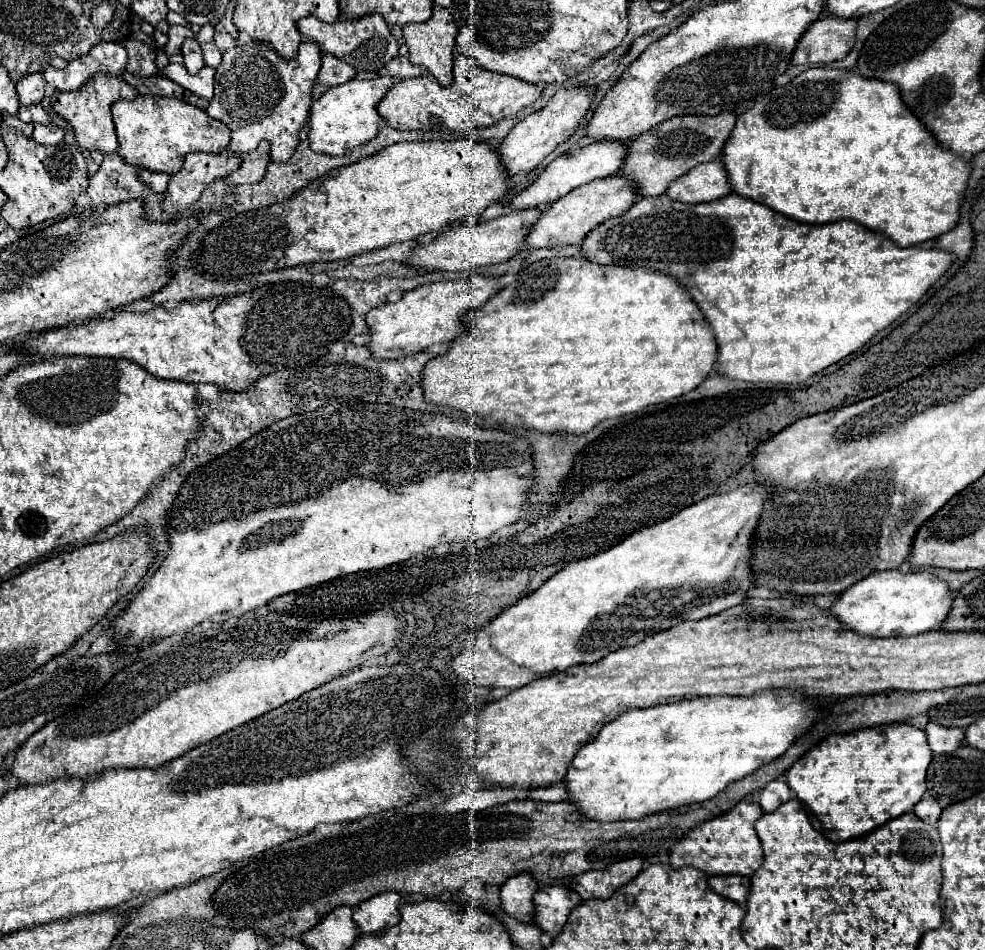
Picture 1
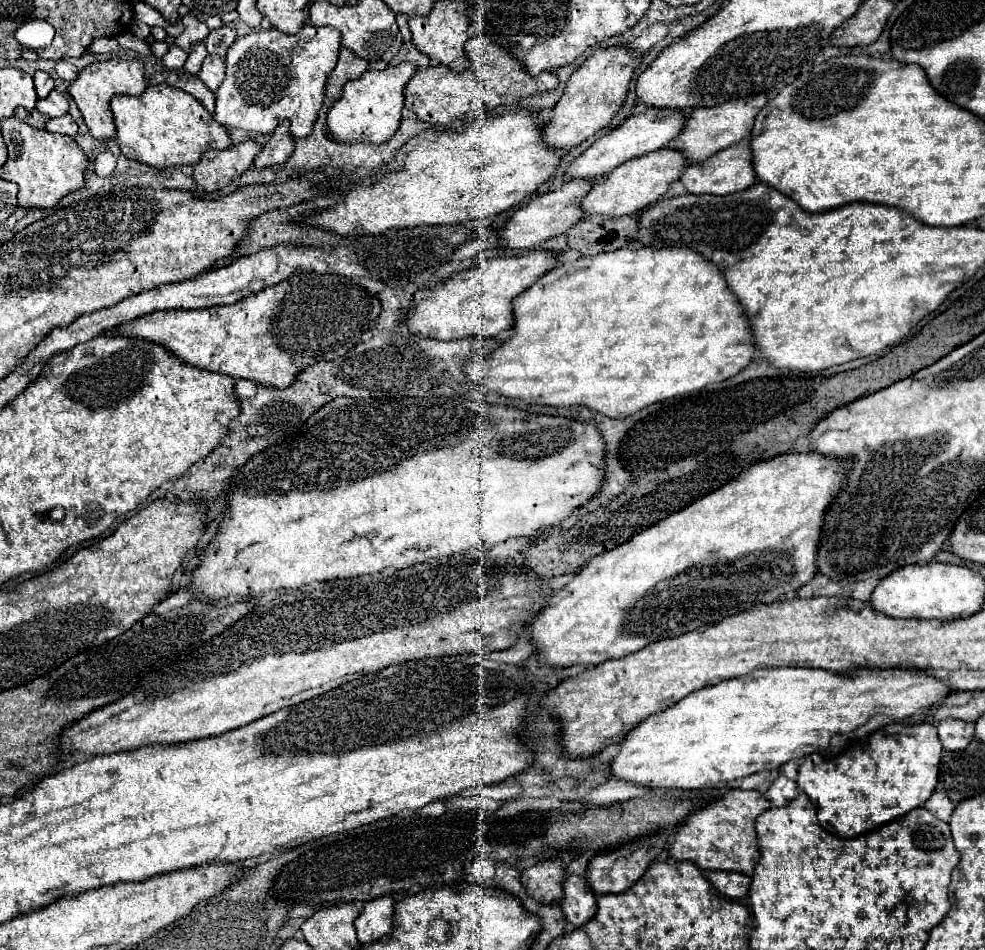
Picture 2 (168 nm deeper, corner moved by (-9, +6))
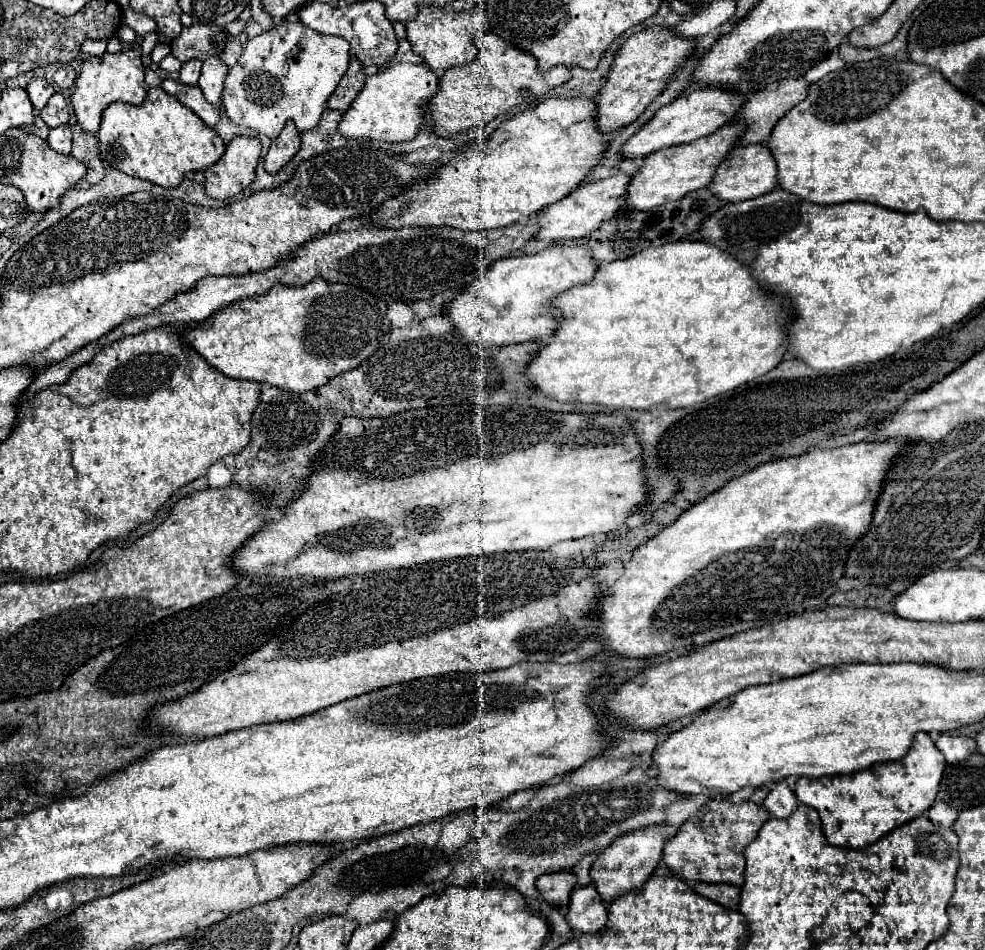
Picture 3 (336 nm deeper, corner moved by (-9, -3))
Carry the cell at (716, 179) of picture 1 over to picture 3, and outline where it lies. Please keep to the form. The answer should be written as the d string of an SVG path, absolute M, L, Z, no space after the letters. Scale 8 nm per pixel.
M758 143L758 145L746 145L746 147L736 145L736 149L732 149L724 157L724 161L718 165L708 189L712 191L714 197L718 197L724 203L740 203L746 199L754 199L756 195L770 193L776 185L778 185L776 161L774 161L772 153L768 151L768 147Z

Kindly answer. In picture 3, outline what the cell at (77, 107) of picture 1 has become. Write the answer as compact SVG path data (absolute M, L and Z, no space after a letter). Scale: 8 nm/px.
M140 47L128 49L122 53L104 53L100 57L92 57L84 63L80 75L76 77L74 83L74 93L72 93L72 105L74 113L78 117L80 127L86 133L96 135L100 129L100 117L102 111L114 103L114 101L124 101L124 103L142 103L146 97L146 87L144 87L144 65L140 61Z

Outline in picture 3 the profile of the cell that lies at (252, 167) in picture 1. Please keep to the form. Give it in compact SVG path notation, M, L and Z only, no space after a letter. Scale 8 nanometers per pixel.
M292 121L286 123L282 133L272 141L266 157L264 157L264 169L268 173L278 173L300 149L300 133L292 125Z

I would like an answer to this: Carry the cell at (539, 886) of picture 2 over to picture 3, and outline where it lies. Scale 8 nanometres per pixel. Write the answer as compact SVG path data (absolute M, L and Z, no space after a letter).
M566 871L542 875L536 881L536 889L544 897L544 901L548 901L550 905L558 903L560 909L568 907L570 893L572 893L574 885L576 885L576 875L574 873L566 873Z

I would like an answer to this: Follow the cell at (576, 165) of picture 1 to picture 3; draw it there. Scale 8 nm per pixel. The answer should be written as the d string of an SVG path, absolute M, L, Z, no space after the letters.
M724 89L688 91L682 97L674 99L672 103L660 107L656 111L656 115L624 143L620 157L638 159L638 157L646 157L654 151L660 151L664 147L674 147L674 145L682 145L682 143L690 143L700 137L706 137L706 135L714 133L718 127L726 125L734 117L734 113L740 109L740 103L742 103L742 97L728 97L728 93L724 93Z

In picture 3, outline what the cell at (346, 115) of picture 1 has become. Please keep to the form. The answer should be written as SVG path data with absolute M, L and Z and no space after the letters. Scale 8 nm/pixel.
M398 63L366 79L364 89L344 113L338 131L346 139L374 139L388 143L412 141L424 123L422 103L438 91L438 77L426 65Z

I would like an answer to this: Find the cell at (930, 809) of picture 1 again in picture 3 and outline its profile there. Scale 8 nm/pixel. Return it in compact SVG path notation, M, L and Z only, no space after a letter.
M936 801L936 803L928 809L928 819L930 819L936 827L948 829L948 827L954 825L956 817L958 817L958 811L956 811L954 807L942 803L942 801Z

